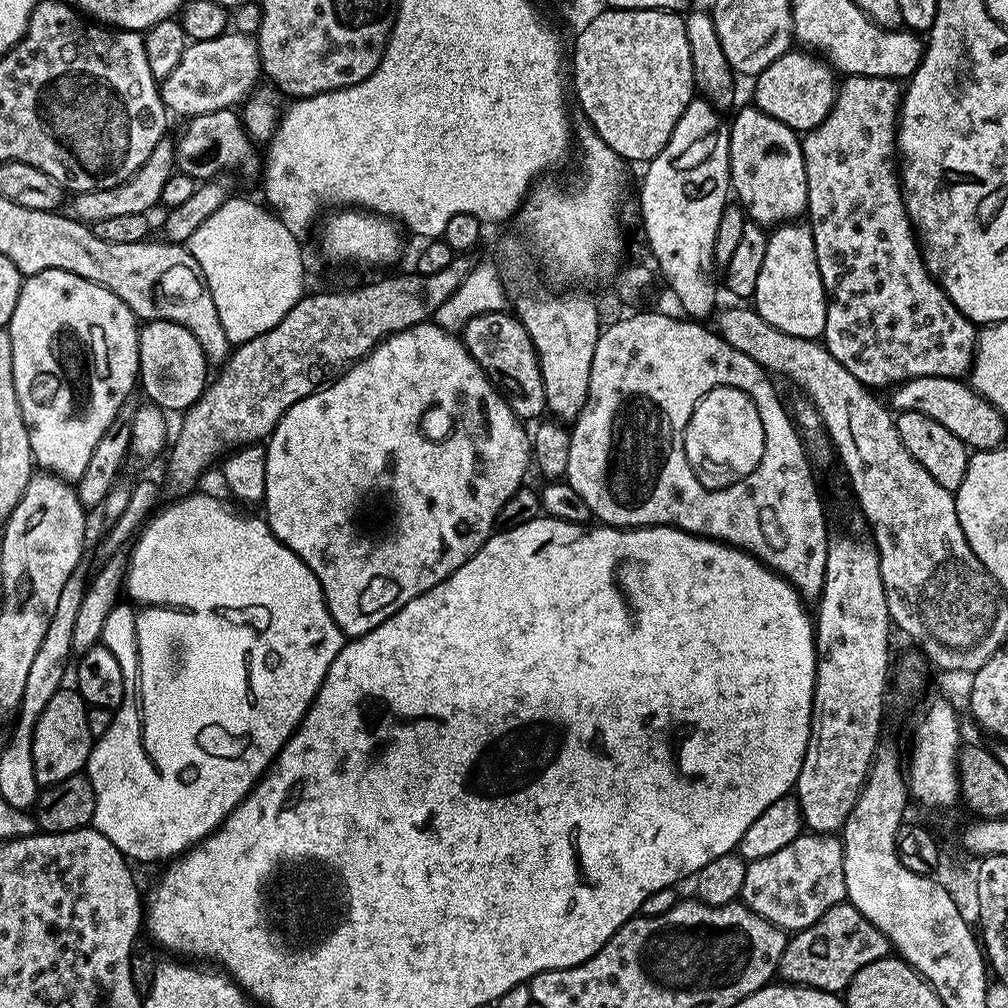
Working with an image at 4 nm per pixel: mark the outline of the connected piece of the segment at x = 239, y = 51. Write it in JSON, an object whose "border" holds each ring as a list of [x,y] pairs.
{"border":[[[230,30],[216,39],[189,43],[176,68],[161,81],[160,97],[167,111],[183,118],[213,113],[218,109],[233,109],[257,87],[261,74],[260,51],[255,37]]]}

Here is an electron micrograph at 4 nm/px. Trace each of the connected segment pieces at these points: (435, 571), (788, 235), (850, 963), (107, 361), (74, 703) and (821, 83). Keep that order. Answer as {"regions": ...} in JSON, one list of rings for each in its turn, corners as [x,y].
{"regions":[[[[434,322],[410,326],[392,336],[387,336],[373,352],[353,364],[342,376],[327,386],[311,392],[306,398],[294,402],[290,410],[276,423],[276,428],[266,441],[266,494],[262,501],[268,526],[286,547],[294,550],[318,578],[324,591],[324,601],[345,637],[355,638],[374,630],[390,618],[406,602],[418,598],[426,590],[438,586],[454,570],[458,570],[479,550],[496,528],[498,510],[506,506],[510,497],[525,483],[524,475],[533,463],[530,432],[524,428],[520,417],[504,401],[499,388],[474,362],[459,335],[442,330]]],[[[785,222],[769,235],[766,259],[758,273],[754,307],[763,320],[782,330],[782,334],[794,334],[794,338],[807,340],[823,337],[828,297],[824,295],[814,238],[807,223]]],[[[835,904],[810,926],[801,932],[793,932],[787,937],[778,969],[781,981],[799,984],[801,988],[817,988],[823,992],[843,993],[848,983],[870,962],[878,962],[889,955],[888,939],[850,904]]],[[[42,270],[33,276],[24,277],[24,284],[20,287],[18,303],[14,305],[14,314],[10,314],[8,323],[10,334],[10,347],[14,354],[14,390],[18,390],[18,406],[22,406],[22,418],[28,427],[30,434],[30,450],[32,459],[45,472],[51,472],[59,476],[61,480],[75,482],[79,480],[82,470],[90,462],[90,454],[94,454],[94,446],[106,430],[110,430],[110,422],[114,422],[120,415],[120,409],[129,403],[128,395],[138,384],[140,375],[140,328],[138,317],[135,316],[122,302],[122,298],[115,296],[110,290],[106,290],[101,284],[90,282],[86,278],[78,278],[78,274],[66,270]]],[[[65,686],[58,690],[58,694],[54,694],[54,698],[50,698],[46,710],[42,710],[42,718],[38,718],[32,747],[36,751],[36,781],[41,786],[57,784],[85,771],[94,743],[88,725],[89,707],[75,687]]],[[[789,50],[783,52],[766,70],[755,77],[751,103],[762,114],[778,118],[798,134],[813,132],[830,114],[836,101],[838,76],[831,64],[819,55],[807,50]]]]}

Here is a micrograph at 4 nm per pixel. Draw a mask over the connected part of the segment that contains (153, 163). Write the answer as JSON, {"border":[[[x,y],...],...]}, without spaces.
{"border":[[[165,138],[154,146],[150,158],[124,184],[119,184],[106,190],[93,192],[78,192],[69,195],[66,200],[66,214],[72,220],[79,220],[81,224],[89,226],[103,222],[105,218],[118,218],[122,214],[148,214],[152,207],[160,204],[162,186],[174,174],[176,150],[171,139]]]}

